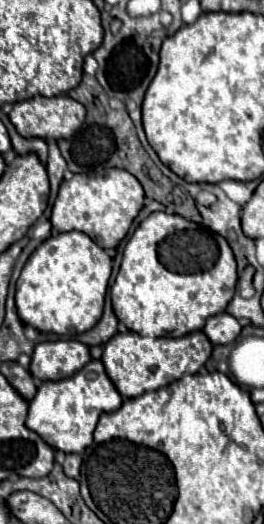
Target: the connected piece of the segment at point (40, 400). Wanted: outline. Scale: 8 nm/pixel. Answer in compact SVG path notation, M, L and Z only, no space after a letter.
M91 360L73 376L57 382L43 382L29 402L27 428L37 432L53 450L81 454L91 442L101 412L113 412L123 404L121 394L109 380L101 360Z

